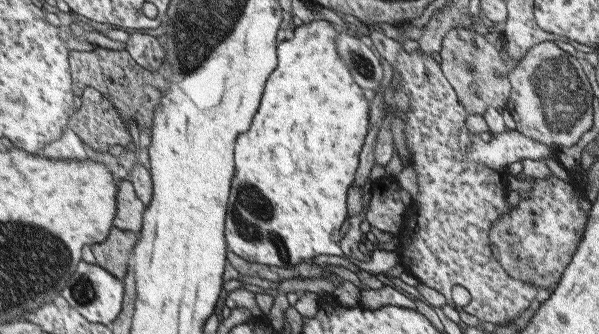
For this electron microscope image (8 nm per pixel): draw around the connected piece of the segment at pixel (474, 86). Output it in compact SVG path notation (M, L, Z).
M452 28L444 36L441 50L442 67L449 82L457 88L461 102L466 104L470 115L483 115L487 107L499 111L506 108L511 91L508 83L508 69L500 53L486 41L484 35L476 34L468 28Z

